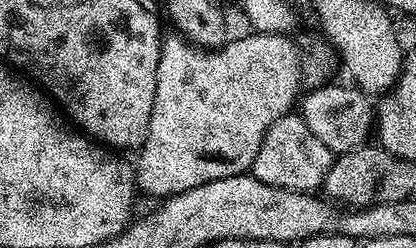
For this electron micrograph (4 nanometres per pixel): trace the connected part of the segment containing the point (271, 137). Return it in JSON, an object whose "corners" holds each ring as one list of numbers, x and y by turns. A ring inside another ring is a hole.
{"corners":[[289,114,278,118,278,122,266,130,250,172,266,182,266,186,315,193,323,185,333,159,334,153,306,126,303,115]]}

